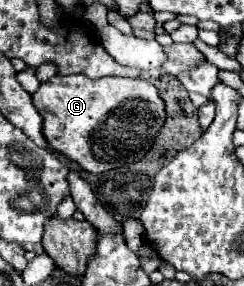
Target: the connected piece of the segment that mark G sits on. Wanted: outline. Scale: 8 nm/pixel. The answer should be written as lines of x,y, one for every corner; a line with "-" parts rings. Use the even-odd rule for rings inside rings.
82,74
54,76
46,84
40,84
40,88
32,94
32,102
42,116
42,134
46,136
48,146
92,174
138,162
148,152
148,148
152,148
154,136
164,124
164,104
158,96
158,90
150,82
138,78
106,76
102,80
90,80

